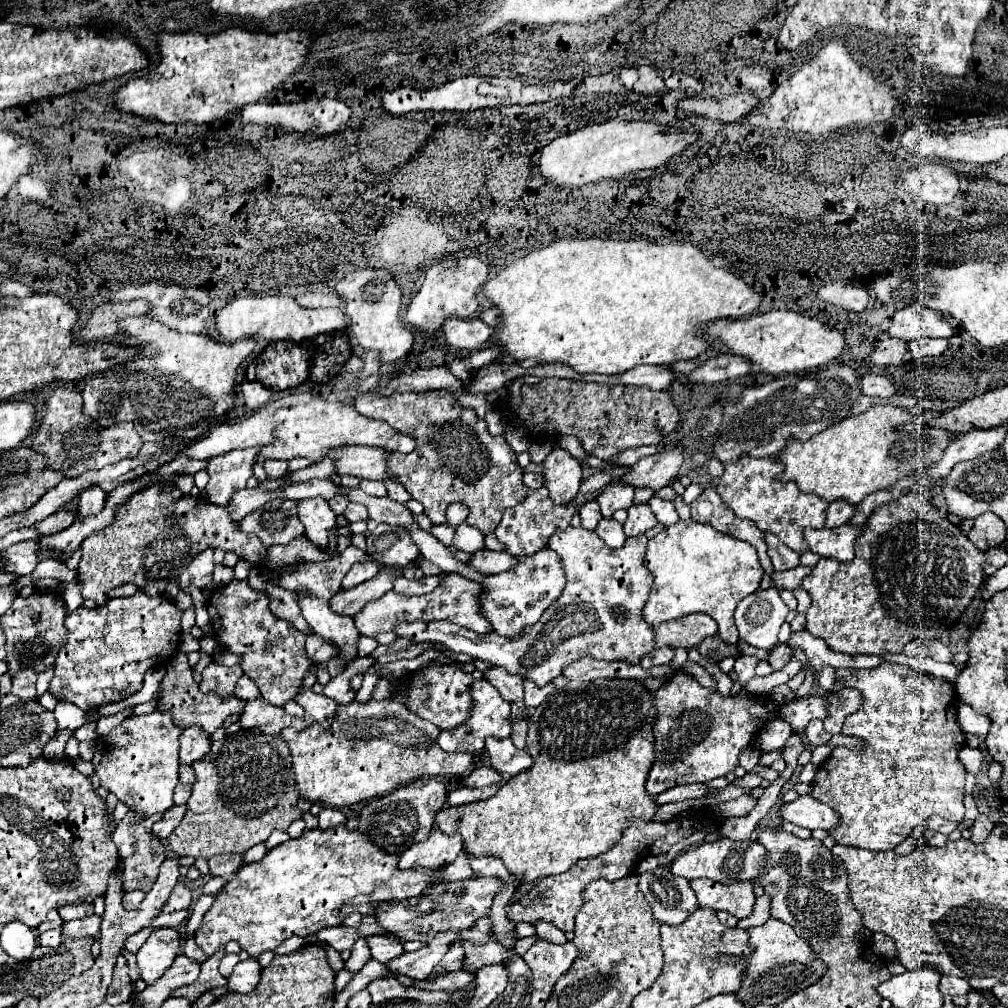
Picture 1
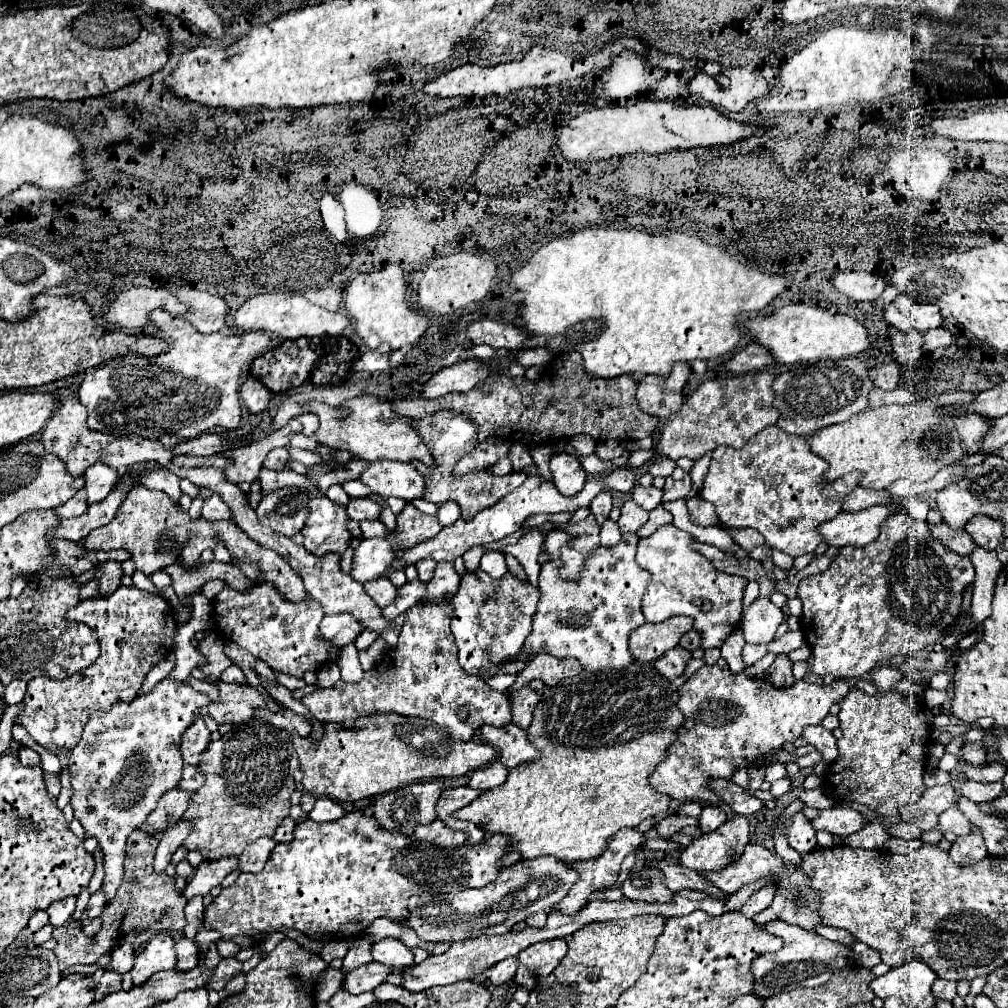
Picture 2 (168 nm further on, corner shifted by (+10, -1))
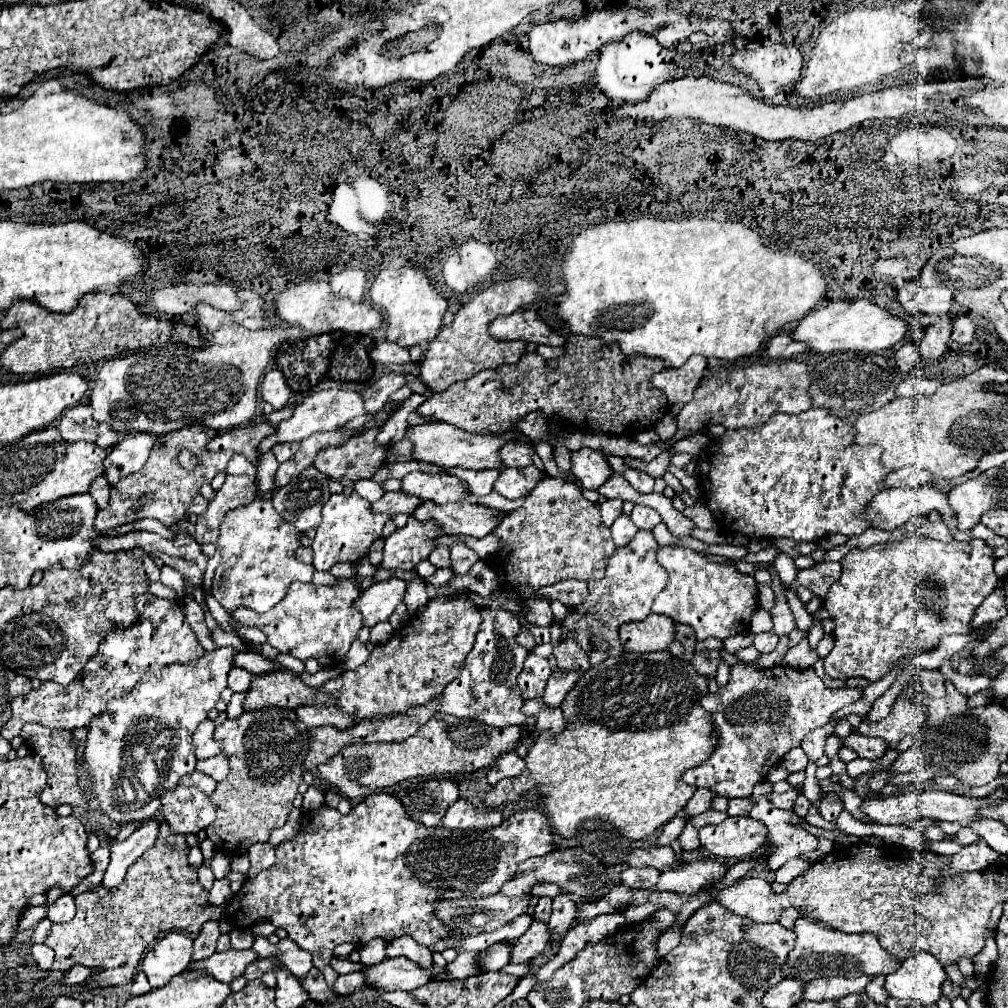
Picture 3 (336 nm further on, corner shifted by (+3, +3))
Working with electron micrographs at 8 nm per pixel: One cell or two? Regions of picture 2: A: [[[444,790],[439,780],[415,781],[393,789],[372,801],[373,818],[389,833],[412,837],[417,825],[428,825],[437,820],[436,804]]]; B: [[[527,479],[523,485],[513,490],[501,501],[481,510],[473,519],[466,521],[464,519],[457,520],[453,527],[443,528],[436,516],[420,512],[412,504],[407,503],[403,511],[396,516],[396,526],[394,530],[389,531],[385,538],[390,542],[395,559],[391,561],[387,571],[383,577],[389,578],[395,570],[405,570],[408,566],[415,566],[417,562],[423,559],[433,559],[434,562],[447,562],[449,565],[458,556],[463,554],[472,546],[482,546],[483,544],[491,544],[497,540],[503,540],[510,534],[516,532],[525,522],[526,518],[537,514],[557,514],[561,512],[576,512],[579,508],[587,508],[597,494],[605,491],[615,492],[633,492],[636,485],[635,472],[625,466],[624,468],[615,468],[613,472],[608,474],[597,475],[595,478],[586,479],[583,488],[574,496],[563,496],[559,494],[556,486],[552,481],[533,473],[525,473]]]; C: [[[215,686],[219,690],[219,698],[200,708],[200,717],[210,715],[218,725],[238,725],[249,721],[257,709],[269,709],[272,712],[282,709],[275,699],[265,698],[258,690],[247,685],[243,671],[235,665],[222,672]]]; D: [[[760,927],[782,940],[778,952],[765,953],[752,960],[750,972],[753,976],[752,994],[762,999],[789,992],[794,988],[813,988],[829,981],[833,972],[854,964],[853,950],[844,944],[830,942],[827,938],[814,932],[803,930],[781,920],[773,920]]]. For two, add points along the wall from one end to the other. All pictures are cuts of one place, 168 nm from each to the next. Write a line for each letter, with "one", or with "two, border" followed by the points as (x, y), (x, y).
A: one
B: two, border (443, 528), (435, 537), (424, 539), (396, 555)
C: two, border (219, 679), (229, 683), (246, 685)
D: one

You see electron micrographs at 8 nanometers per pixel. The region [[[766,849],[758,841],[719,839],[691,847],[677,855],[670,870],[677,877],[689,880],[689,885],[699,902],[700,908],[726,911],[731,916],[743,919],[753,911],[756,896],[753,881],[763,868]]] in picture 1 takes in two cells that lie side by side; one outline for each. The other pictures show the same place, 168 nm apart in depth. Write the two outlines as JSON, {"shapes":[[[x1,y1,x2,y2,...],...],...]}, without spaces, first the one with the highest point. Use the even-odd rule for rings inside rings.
{"shapes":[[[719,839,691,847,677,855,670,865,670,870,677,877,689,881,697,878,709,878,724,885,737,881,754,881,763,868,766,849,758,841,739,841]],[[697,878,689,881,689,885,699,902,700,908,726,911,731,916,743,919,753,911,756,896,753,881,737,881,728,885,709,878]]]}

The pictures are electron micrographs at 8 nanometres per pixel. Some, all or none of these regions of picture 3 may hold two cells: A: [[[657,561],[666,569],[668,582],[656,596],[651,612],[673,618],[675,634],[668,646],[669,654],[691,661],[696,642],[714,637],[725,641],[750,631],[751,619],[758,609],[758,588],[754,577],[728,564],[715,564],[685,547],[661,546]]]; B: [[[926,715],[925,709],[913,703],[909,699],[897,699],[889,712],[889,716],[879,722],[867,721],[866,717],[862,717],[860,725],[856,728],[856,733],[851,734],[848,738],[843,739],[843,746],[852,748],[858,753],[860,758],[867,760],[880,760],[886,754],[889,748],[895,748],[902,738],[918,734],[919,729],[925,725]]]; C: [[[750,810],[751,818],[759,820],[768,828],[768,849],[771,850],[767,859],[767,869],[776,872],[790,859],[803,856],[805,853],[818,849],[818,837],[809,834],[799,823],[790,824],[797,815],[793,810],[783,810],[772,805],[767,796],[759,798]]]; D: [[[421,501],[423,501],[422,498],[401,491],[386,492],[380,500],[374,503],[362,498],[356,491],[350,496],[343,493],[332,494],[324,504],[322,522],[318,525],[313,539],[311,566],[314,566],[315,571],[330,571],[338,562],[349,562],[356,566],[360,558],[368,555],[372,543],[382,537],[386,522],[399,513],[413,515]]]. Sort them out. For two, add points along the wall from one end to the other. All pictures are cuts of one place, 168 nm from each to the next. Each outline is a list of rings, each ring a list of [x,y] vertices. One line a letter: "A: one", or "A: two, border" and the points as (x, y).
A: two, border (675, 623), (686, 623), (693, 630), (694, 637), (697, 640)
B: two, border (856, 732), (863, 735), (878, 736), (889, 747)
C: one
D: two, border (372, 503), (371, 508), (375, 512), (385, 512), (392, 516)

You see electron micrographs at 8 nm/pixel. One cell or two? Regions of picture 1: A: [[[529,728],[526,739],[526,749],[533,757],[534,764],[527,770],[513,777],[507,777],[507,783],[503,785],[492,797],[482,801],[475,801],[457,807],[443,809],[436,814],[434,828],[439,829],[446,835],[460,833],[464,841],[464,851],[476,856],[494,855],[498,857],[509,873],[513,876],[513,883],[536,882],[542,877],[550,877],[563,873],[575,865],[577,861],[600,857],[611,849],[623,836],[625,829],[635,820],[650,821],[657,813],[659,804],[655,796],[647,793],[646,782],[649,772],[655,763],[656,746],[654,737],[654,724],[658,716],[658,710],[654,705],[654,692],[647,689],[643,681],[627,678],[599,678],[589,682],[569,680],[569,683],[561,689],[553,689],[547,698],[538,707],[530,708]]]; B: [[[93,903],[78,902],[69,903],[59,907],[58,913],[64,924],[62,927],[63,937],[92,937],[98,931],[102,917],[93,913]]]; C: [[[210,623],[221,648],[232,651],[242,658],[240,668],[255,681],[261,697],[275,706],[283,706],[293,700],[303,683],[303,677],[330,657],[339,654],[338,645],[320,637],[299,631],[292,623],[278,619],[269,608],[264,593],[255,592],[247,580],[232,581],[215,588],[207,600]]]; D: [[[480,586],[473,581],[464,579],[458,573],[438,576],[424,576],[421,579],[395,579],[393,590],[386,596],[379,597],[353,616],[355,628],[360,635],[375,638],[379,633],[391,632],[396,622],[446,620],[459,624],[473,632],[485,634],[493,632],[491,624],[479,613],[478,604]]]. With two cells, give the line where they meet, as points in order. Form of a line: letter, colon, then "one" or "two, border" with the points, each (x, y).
A: one
B: two, border (92, 914), (68, 920), (64, 923)
C: two, border (308, 635), (305, 642), (306, 654), (318, 665)
D: two, border (444, 574), (442, 579), (431, 590), (422, 594), (408, 595), (392, 590)

